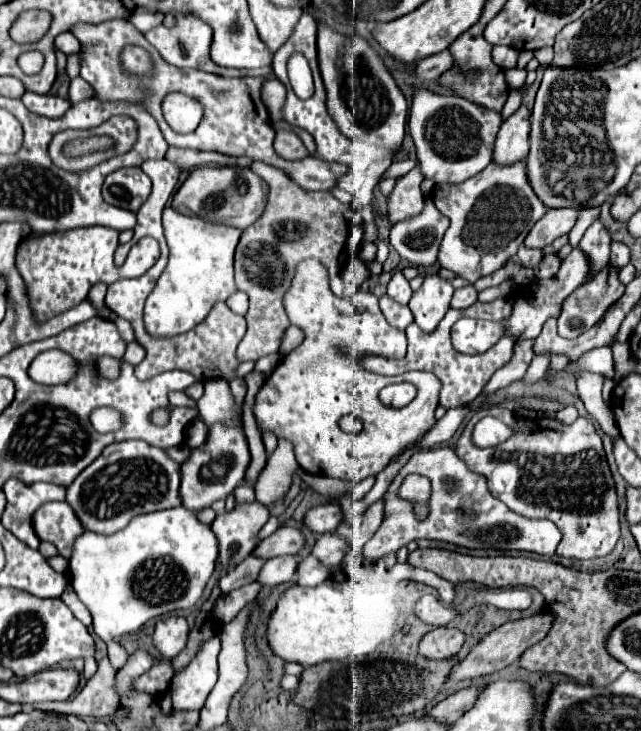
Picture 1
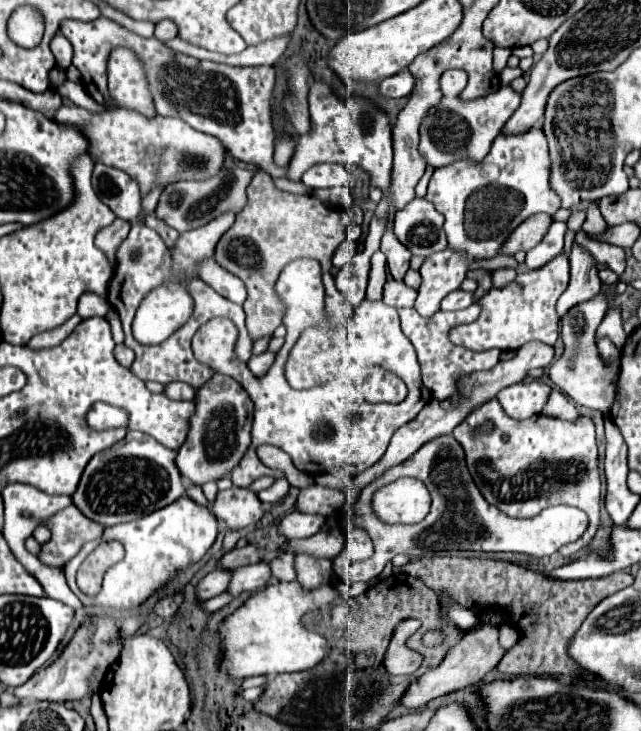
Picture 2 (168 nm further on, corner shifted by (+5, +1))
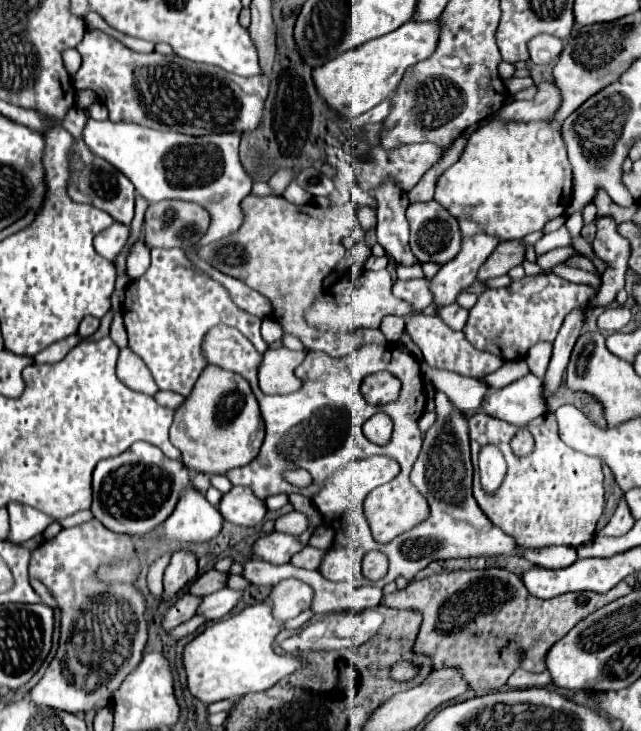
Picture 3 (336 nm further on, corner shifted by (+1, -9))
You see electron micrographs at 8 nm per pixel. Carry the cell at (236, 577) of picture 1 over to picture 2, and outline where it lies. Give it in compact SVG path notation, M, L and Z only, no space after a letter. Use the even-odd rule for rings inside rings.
M212 570L210 574L206 574L198 582L196 600L202 602L202 600L208 600L208 598L212 598L216 594L222 594L226 590L230 578L232 578L232 572L228 572L228 570Z

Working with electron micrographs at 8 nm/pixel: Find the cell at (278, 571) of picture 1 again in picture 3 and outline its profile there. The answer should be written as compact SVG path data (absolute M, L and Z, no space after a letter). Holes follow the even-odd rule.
M222 588L210 596L204 596L202 600L202 608L198 610L198 614L202 614L208 620L220 620L222 616L230 614L232 608L242 600L244 590L232 590L232 588Z

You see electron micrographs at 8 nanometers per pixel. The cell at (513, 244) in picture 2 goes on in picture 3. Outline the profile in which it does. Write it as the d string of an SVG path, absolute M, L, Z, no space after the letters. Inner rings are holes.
M522 240L500 242L498 248L494 248L490 258L486 260L486 264L480 268L478 280L488 280L508 274L510 268L522 266L524 260L526 260L526 244Z

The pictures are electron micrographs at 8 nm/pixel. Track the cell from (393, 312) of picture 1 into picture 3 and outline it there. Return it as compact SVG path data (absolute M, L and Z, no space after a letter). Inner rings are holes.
M426 278L408 280L408 282L396 280L396 284L392 286L392 292L394 292L394 296L408 302L412 306L412 314L416 314L432 304L432 294L428 290L428 284L430 282Z

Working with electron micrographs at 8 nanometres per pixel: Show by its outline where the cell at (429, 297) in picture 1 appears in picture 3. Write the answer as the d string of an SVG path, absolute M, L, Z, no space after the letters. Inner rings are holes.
M476 234L468 240L462 240L462 250L458 256L440 266L438 274L430 280L430 292L434 296L436 312L452 302L476 282L476 274L486 262L486 258L496 248L498 240L488 234Z

